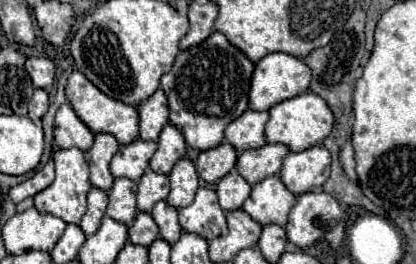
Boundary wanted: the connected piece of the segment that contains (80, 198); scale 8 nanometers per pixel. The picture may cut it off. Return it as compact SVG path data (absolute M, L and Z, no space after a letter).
M78 147L58 149L54 153L54 163L56 163L56 179L52 181L50 187L46 187L34 197L34 207L40 213L50 213L66 223L78 225L86 213L86 195L92 189L92 183L88 181L88 163L84 159L84 151Z

